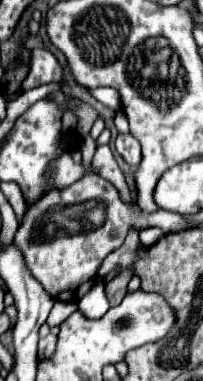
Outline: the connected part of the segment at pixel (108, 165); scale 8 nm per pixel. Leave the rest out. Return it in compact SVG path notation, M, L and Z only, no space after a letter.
M102 145L97 147L96 155L92 159L92 165L100 171L100 175L104 179L108 179L110 183L114 183L118 187L118 191L122 193L122 199L124 201L130 201L130 191L128 191L128 185L126 185L126 179L120 171L120 167L116 165L114 161L114 155L112 155L112 149L108 145Z

